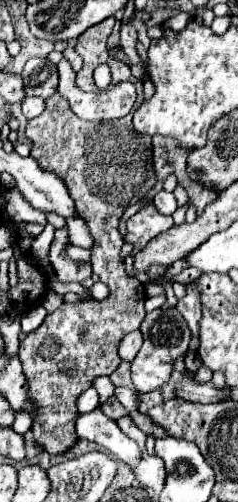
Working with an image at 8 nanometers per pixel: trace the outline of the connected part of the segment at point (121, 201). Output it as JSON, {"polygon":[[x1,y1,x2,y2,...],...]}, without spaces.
{"polygon":[[106,18,106,22,92,26,78,38,76,52,84,58,80,88,82,91,101,92,92,80,92,72,100,64,110,64,110,88,124,80,136,86,138,95,131,112,122,120,84,122,70,110,70,104,60,94,54,94,46,100,44,112,26,124,26,138,32,140,30,156,38,162,38,166,42,166,42,170,50,170,58,174,62,182,66,182,66,188,74,198,74,206,78,206,78,216,86,222,94,240,90,256,92,271,108,285,110,291,104,302,64,302,56,312,46,316,38,330,30,332,20,342,18,356,22,362,22,372,26,376,28,394,38,412,32,416,34,440,52,456,68,452,78,442,76,418,80,414,74,406,78,394,90,388,94,378,110,376,116,370,120,364,120,340,128,332,138,330,146,316,144,286,136,278,126,276,124,260,120,258,124,240,118,232,118,222,124,210,142,198,142,192,146,194,156,186,156,172,152,162,152,138,138,134,132,126,133,114,144,101,142,82,130,74,130,66,108,54,107,40,114,22,114,18]]}

